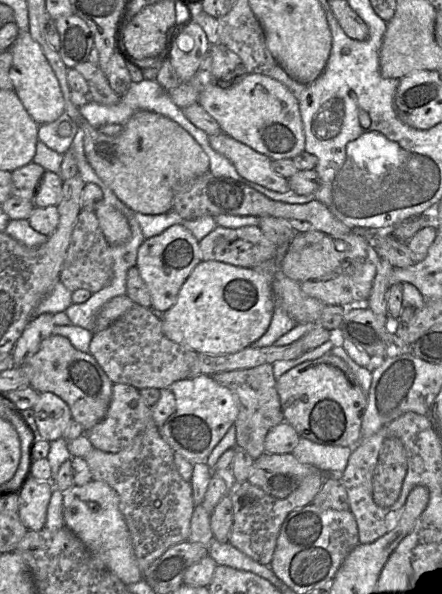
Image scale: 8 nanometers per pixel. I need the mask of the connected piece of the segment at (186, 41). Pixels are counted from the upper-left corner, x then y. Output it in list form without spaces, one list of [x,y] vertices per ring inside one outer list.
[[[190,20],[174,29],[170,61],[181,83],[188,83],[209,53],[210,43],[202,27]]]

